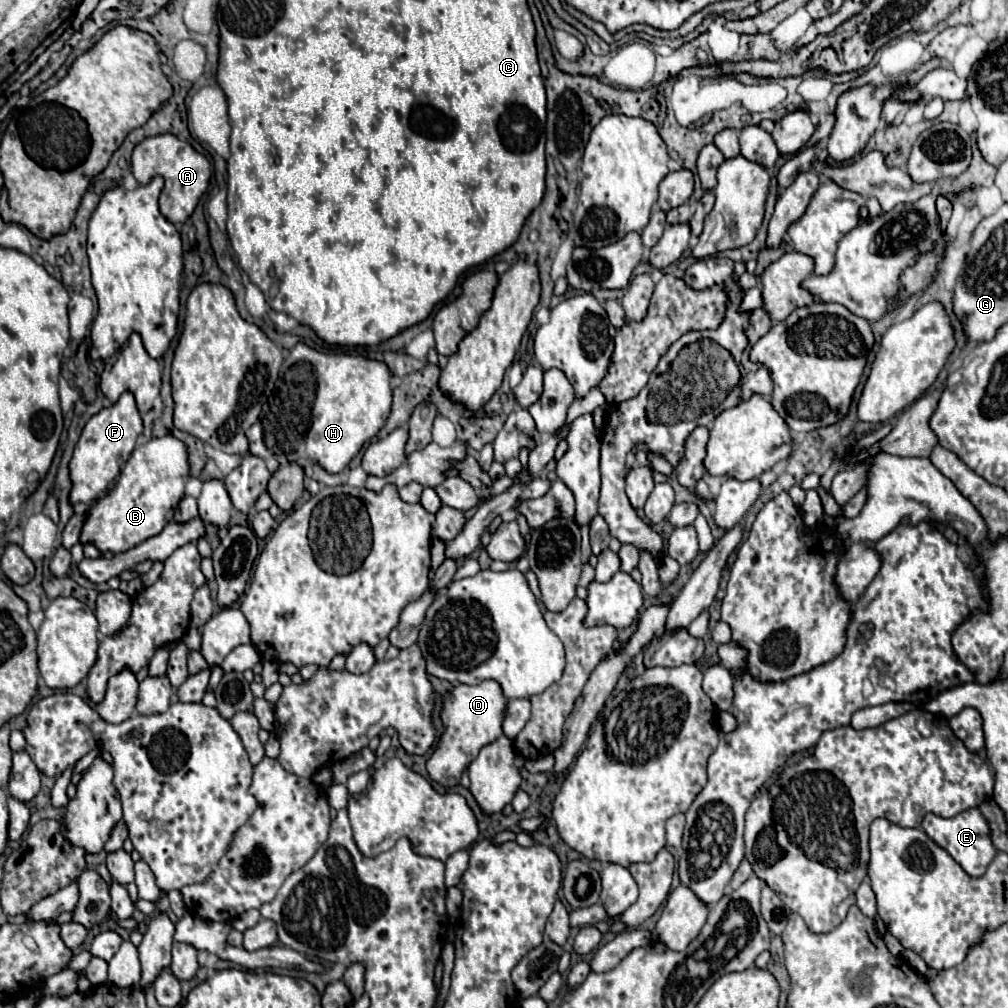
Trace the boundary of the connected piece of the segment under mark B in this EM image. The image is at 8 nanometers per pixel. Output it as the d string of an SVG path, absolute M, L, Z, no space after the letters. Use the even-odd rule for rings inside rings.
M175 437L151 439L131 453L129 461L121 469L115 487L101 497L87 515L81 531L81 543L93 543L101 553L125 553L137 547L141 541L159 535L183 499L185 483L189 479L187 447Z

